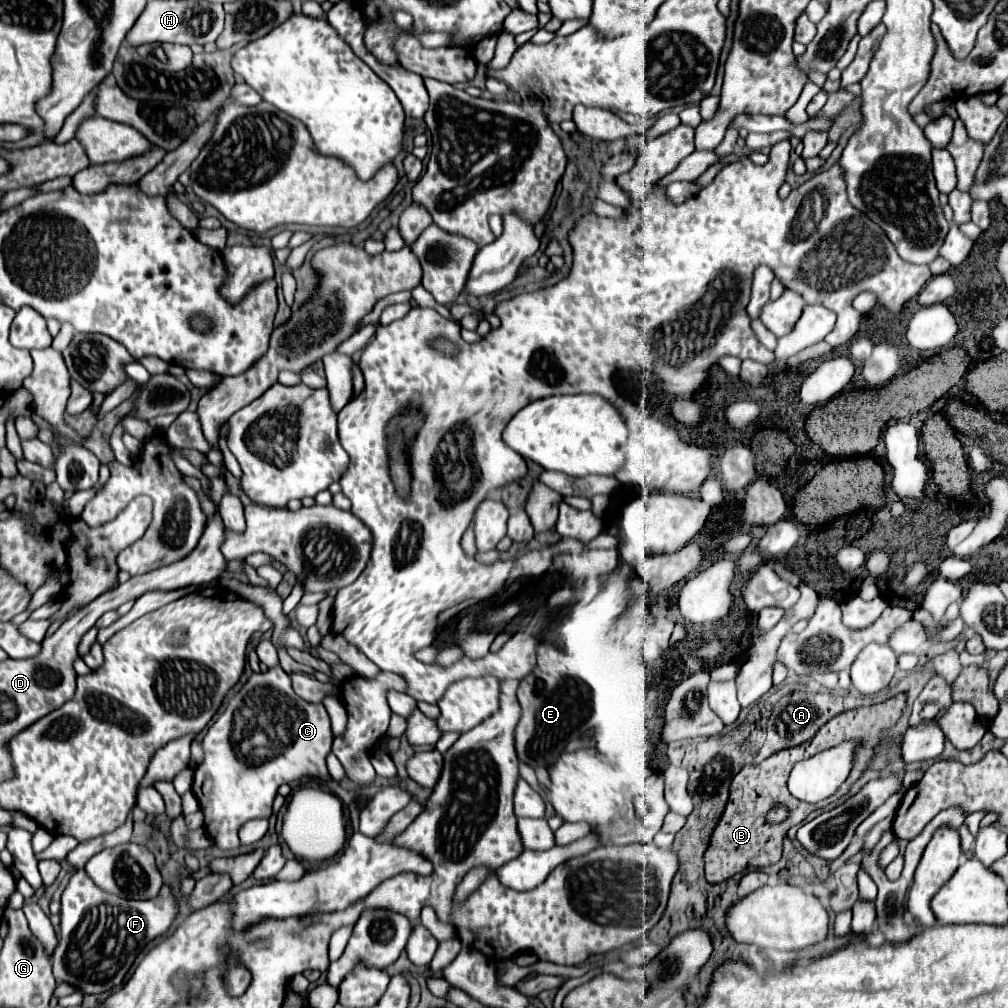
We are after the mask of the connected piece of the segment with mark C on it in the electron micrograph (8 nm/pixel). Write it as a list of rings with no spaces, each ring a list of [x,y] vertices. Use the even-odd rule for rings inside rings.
[[[268,668],[266,672],[252,674],[246,686],[226,702],[226,710],[208,728],[204,744],[204,762],[194,770],[192,792],[200,802],[204,814],[204,828],[214,844],[222,850],[234,850],[240,846],[238,828],[255,818],[269,818],[272,802],[278,788],[284,782],[296,782],[304,776],[314,776],[322,780],[332,780],[326,766],[326,756],[332,750],[334,734],[330,726],[330,716],[324,704],[312,704],[302,700],[294,690],[290,676],[280,668]]]

